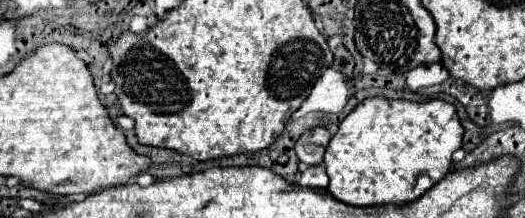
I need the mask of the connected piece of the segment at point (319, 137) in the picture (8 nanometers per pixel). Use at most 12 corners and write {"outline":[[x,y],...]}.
{"outline":[[325,127],[303,133],[295,153],[305,165],[319,165],[331,135]]}

